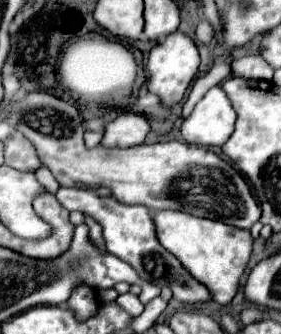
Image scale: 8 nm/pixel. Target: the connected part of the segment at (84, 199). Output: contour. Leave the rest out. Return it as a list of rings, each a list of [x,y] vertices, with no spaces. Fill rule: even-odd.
[[[59,187],[55,197],[67,211],[81,211],[81,213],[91,215],[95,221],[99,221],[99,225],[103,227],[107,251],[111,255],[127,261],[143,281],[149,281],[159,287],[169,287],[173,291],[173,297],[181,303],[205,303],[205,301],[213,299],[211,291],[203,283],[195,281],[195,277],[191,277],[191,273],[187,273],[187,269],[183,269],[179,259],[173,257],[171,253],[167,253],[167,249],[163,249],[159,245],[159,241],[155,239],[155,225],[151,219],[151,211],[147,207],[123,205],[123,203],[115,201],[113,197],[99,197],[91,189]],[[179,283],[183,283],[183,285],[179,285]],[[193,291],[195,291],[195,299],[191,297]]]

